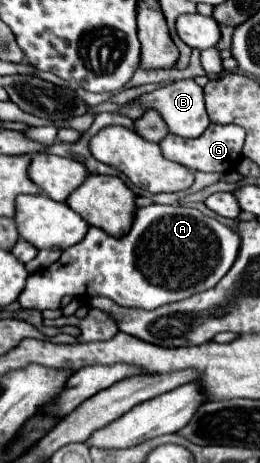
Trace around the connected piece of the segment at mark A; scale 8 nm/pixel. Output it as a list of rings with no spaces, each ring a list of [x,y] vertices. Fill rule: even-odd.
[[[148,205],[136,211],[130,233],[120,239],[106,235],[98,227],[90,227],[84,241],[64,249],[54,265],[28,275],[18,303],[24,309],[44,311],[58,309],[64,295],[102,295],[122,307],[150,311],[214,287],[234,265],[238,251],[240,235],[218,219],[206,217],[192,207]]]

